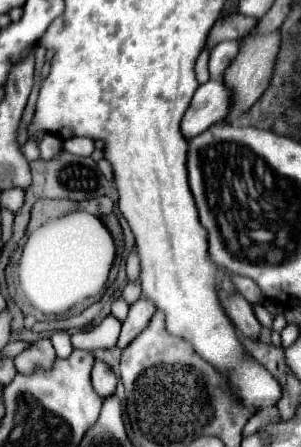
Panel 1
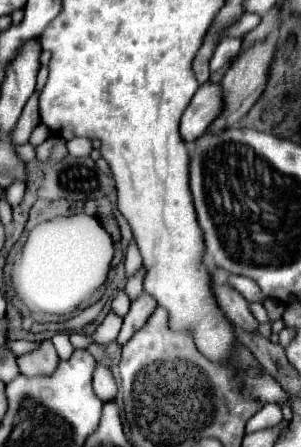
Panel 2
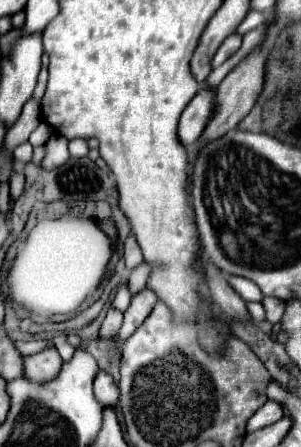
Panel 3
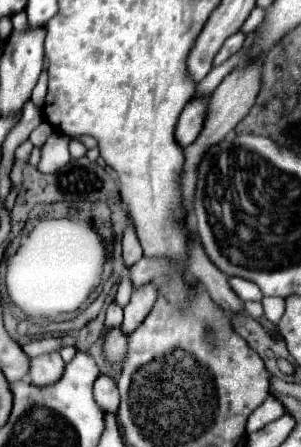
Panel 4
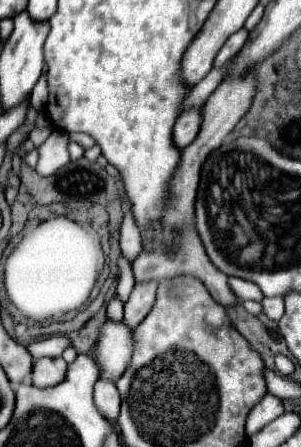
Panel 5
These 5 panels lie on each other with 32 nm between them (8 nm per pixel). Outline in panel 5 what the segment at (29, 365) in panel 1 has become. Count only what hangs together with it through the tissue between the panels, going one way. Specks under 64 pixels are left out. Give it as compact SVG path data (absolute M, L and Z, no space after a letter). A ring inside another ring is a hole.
M40 358L34 362L32 384L38 388L50 388L64 380L68 364L62 358Z

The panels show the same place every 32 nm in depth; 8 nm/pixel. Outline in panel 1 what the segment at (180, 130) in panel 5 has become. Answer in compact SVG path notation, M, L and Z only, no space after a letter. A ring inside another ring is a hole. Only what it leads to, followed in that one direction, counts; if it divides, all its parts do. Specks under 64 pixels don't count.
M208 80L206 84L202 84L184 118L182 118L182 134L186 140L192 140L192 136L198 136L200 132L208 130L212 124L216 124L216 120L226 116L226 108L228 108L228 90L226 84L222 80Z

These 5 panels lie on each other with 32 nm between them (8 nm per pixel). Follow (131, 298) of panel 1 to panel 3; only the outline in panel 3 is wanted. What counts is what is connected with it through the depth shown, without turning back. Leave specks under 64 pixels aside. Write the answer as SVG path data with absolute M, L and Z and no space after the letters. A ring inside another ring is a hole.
M142 260L142 262L140 262L140 264L130 272L130 278L128 278L130 292L132 292L132 294L140 292L140 290L146 286L150 274L152 274L152 264L148 264L148 262Z

